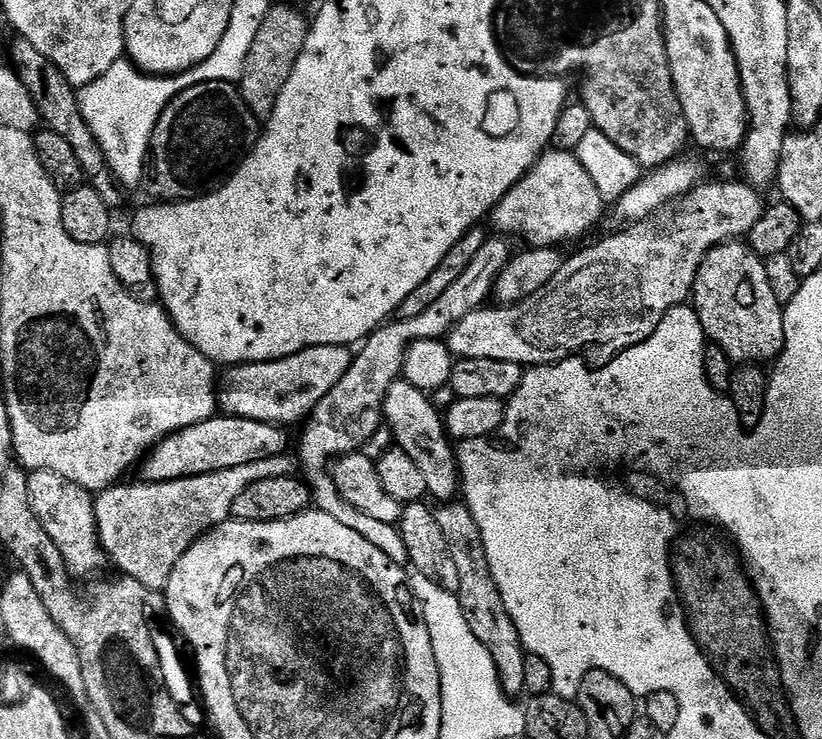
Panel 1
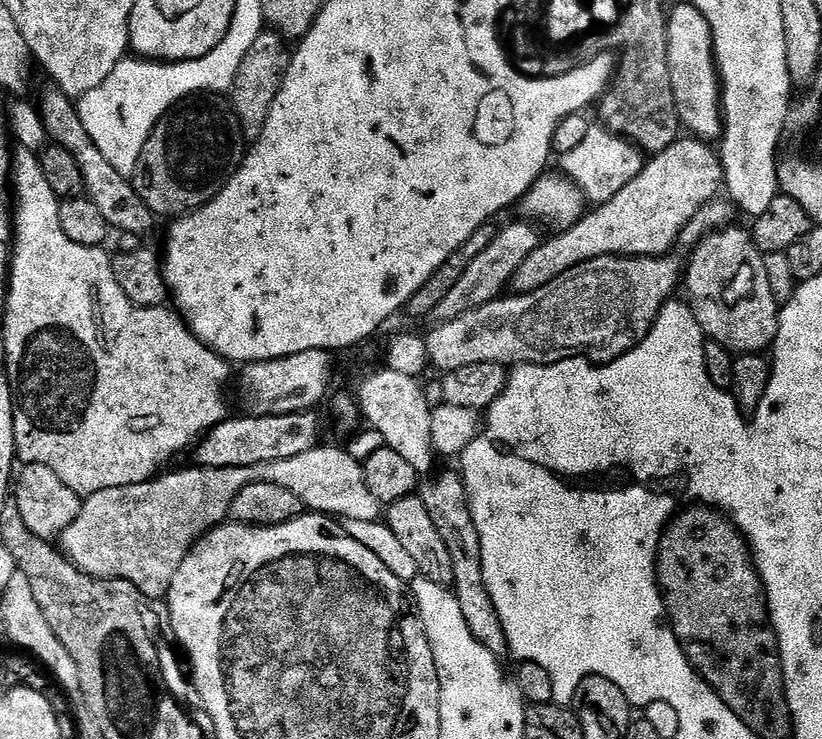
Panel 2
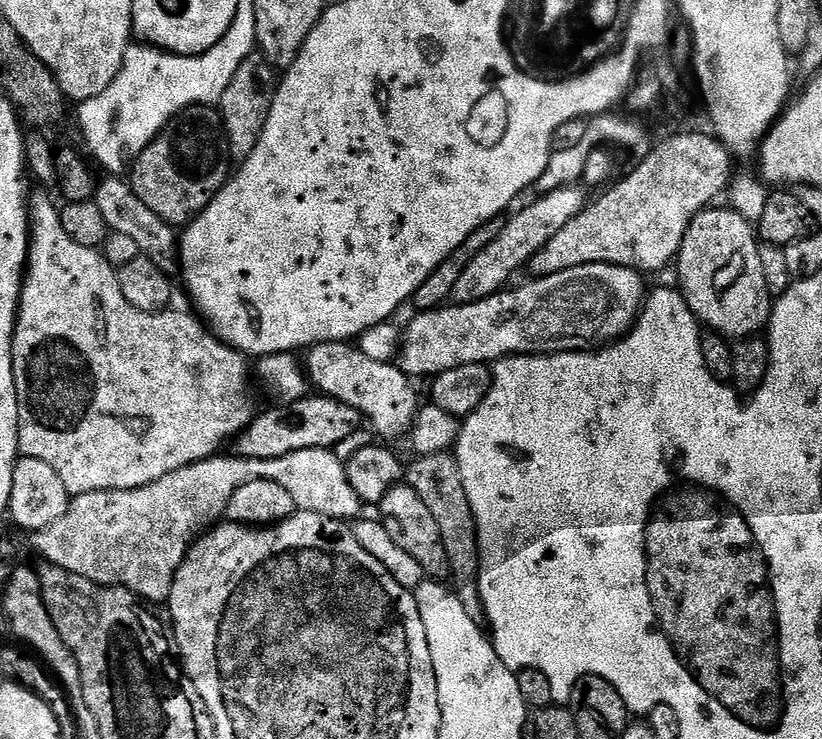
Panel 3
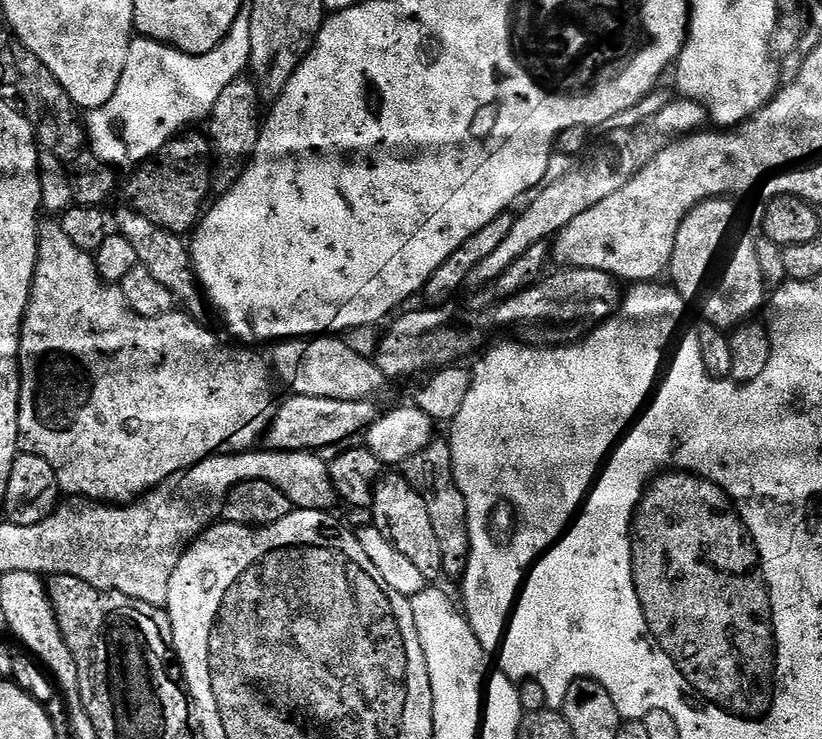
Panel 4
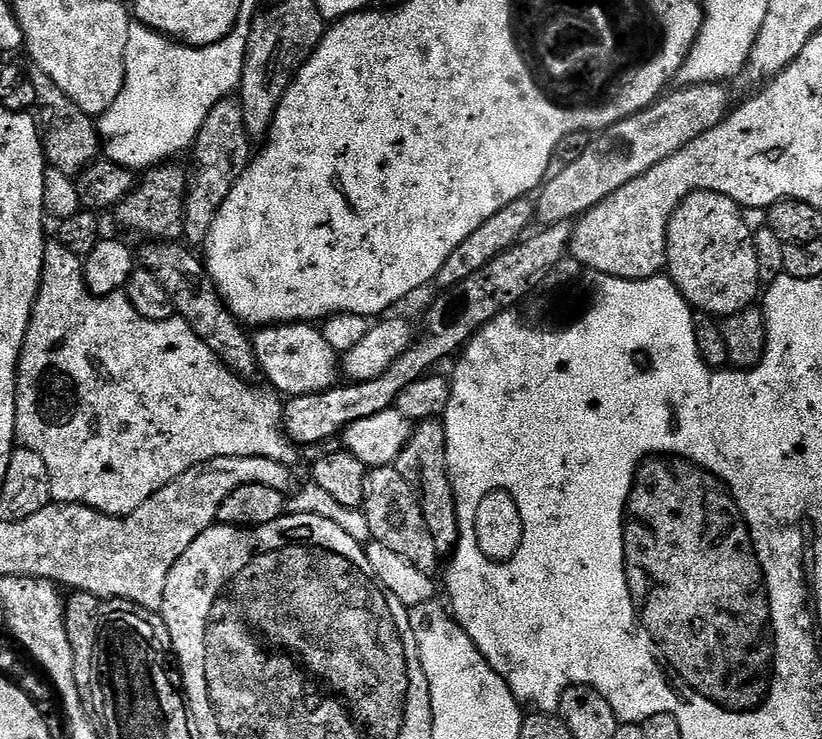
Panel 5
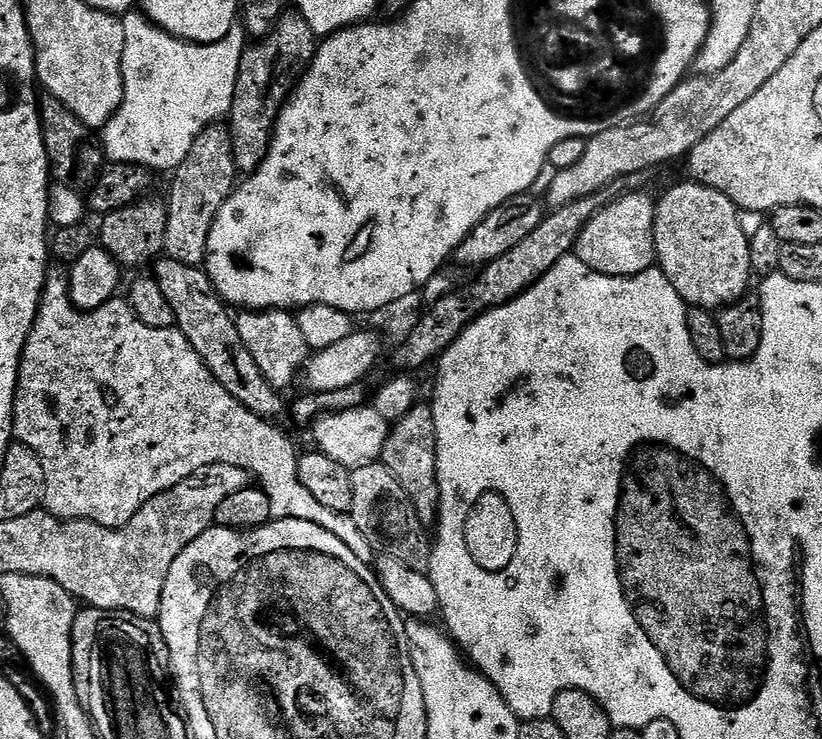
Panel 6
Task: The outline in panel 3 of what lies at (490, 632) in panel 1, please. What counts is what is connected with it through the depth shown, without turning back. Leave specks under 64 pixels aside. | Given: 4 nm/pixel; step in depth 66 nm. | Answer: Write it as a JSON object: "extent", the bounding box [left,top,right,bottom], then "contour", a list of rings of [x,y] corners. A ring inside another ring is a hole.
{"extent":[406,451,484,621],"contour":[[[444,451],[429,456],[421,456],[414,459],[413,464],[409,463],[406,468],[406,482],[414,490],[418,490],[418,495],[422,497],[422,502],[430,510],[434,522],[438,522],[438,534],[442,534],[442,546],[446,546],[446,558],[450,562],[450,576],[454,583],[454,591],[466,606],[466,614],[470,618],[479,621],[484,615],[484,607],[480,605],[480,543],[476,533],[476,523],[474,522],[474,510],[470,510],[470,498],[466,498],[466,486],[462,486],[462,474],[460,464],[456,461],[455,455],[451,451]]]}

